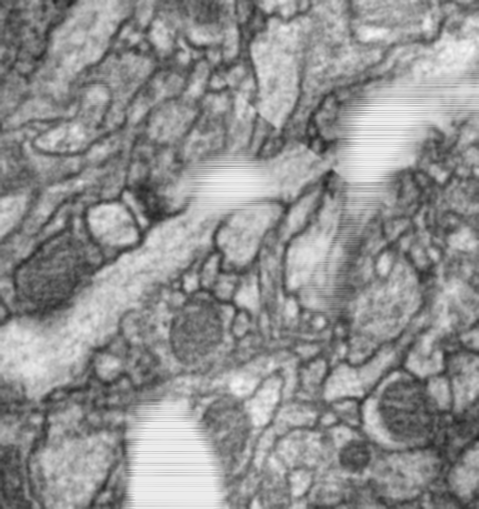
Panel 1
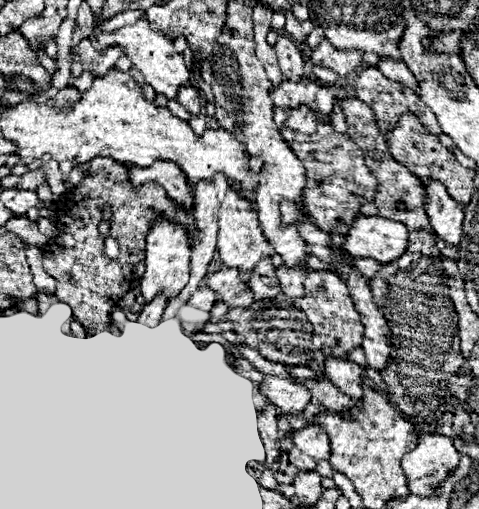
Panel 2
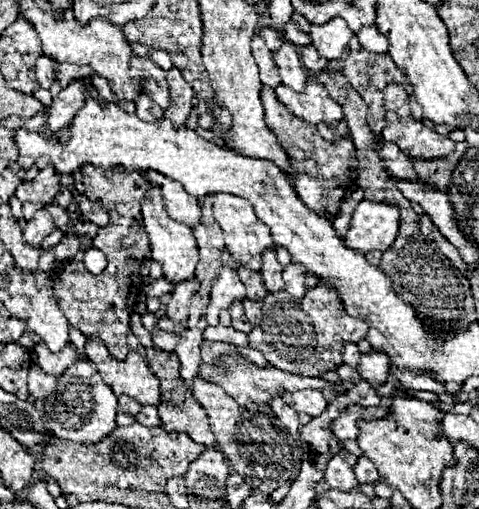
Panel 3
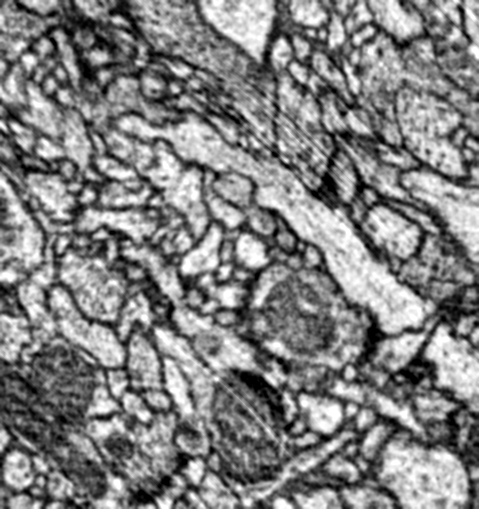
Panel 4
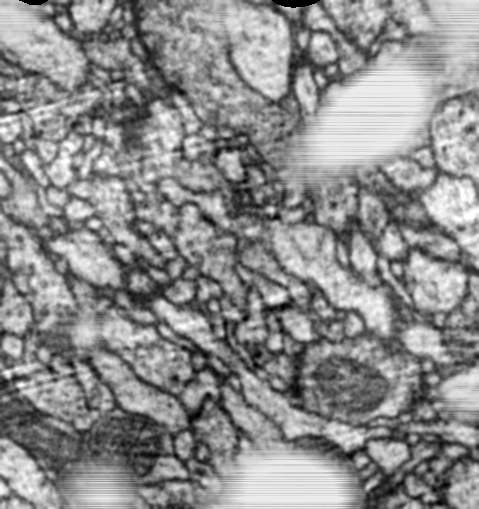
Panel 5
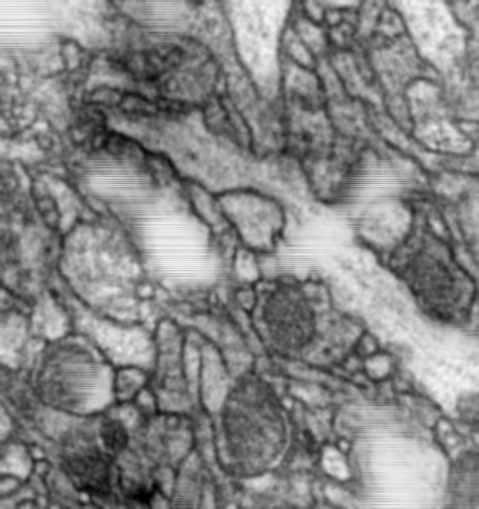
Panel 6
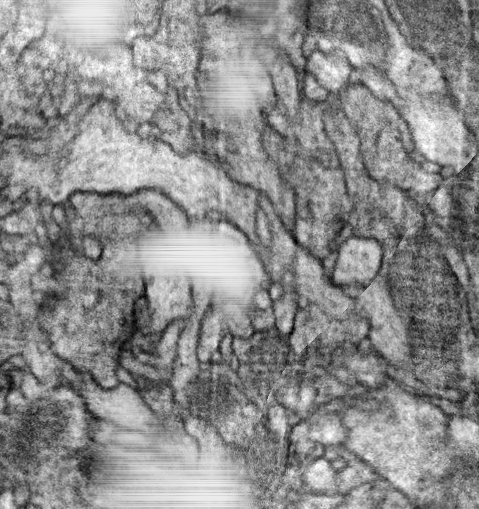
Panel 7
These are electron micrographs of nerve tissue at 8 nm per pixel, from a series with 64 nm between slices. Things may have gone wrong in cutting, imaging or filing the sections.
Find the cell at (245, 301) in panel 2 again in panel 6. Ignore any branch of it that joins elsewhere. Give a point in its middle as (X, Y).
(269, 262)

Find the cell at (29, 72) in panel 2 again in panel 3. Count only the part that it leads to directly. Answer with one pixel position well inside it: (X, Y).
(9, 101)

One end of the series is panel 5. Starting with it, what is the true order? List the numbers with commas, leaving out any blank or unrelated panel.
5, 4, 6, 1, 3, 7, 2

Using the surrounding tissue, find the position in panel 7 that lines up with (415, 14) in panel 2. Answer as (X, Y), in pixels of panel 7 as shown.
(403, 40)

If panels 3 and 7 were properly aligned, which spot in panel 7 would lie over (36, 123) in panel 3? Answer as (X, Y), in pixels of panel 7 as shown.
(36, 148)

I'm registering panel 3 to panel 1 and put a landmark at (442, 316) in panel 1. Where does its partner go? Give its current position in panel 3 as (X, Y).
(38, 313)

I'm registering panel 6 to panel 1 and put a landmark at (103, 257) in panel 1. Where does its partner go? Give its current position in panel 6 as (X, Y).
(389, 258)

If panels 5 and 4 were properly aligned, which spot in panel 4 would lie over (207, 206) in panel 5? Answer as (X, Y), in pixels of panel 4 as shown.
(175, 143)

